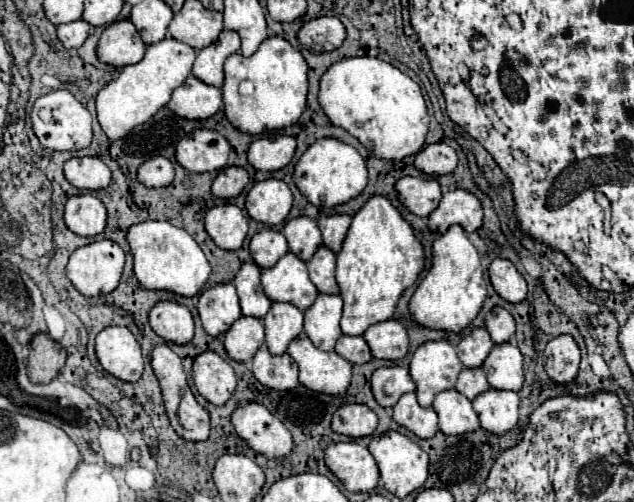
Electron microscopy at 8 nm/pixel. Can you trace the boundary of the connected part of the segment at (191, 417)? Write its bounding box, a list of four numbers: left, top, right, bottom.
[152,344,210,442]

